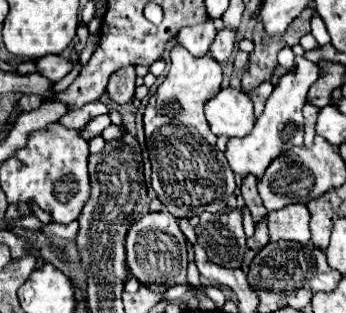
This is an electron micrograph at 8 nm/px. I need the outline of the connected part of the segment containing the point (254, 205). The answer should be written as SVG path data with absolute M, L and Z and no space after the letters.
M252 175L244 177L240 189L242 189L242 197L244 197L244 201L246 201L252 217L254 217L254 223L258 223L268 211L264 209L262 199L260 199L260 195L258 195L258 191L256 191L256 177L252 177Z

